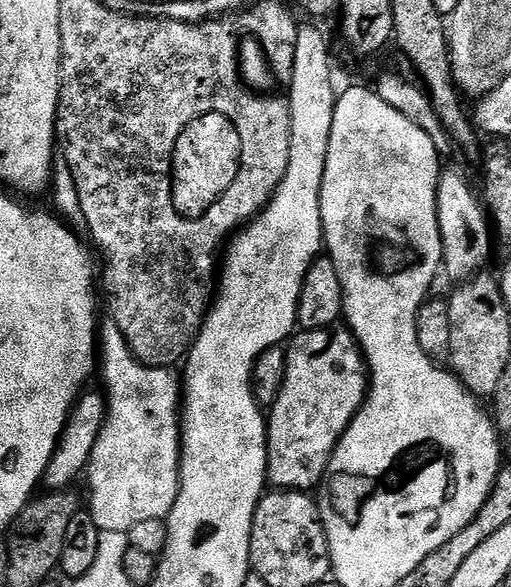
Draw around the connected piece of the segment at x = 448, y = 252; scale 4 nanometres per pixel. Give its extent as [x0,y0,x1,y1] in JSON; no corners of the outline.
[436,168,494,283]

